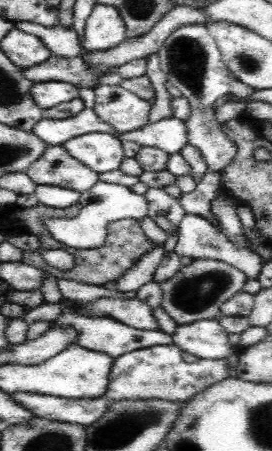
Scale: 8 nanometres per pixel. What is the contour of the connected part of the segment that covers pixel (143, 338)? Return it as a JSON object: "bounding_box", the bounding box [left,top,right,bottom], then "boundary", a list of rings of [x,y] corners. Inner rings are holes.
{"bounding_box":[49,298,174,359],"boundary":[[[62,298],[58,304],[61,306],[61,312],[56,320],[50,322],[49,330],[54,328],[74,328],[77,333],[78,346],[81,348],[90,349],[94,352],[103,352],[113,359],[117,356],[122,356],[126,352],[132,352],[142,348],[149,348],[152,346],[168,346],[173,344],[174,339],[169,334],[164,332],[152,332],[148,330],[140,331],[136,328],[130,327],[130,324],[124,324],[119,320],[114,320],[112,317],[82,315],[75,304],[72,304],[67,299]]]}

